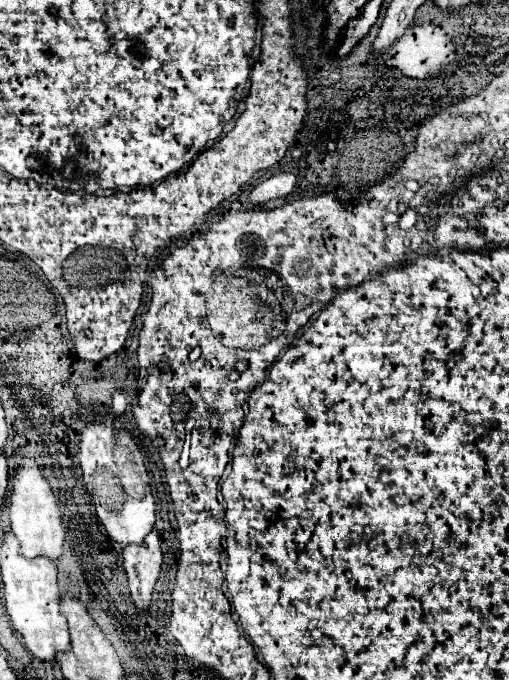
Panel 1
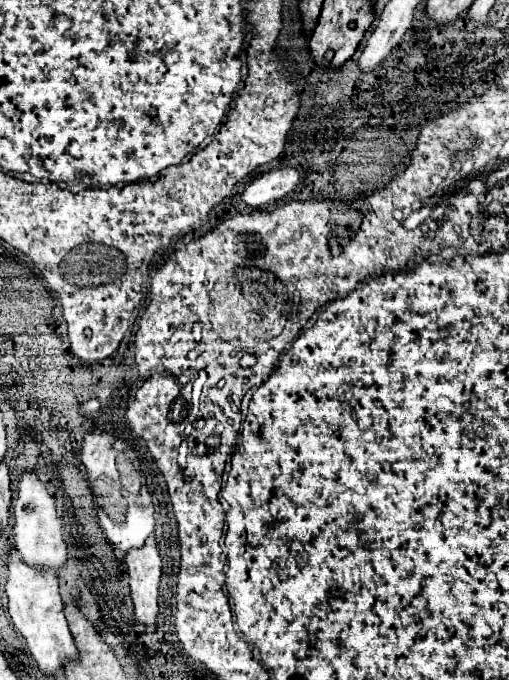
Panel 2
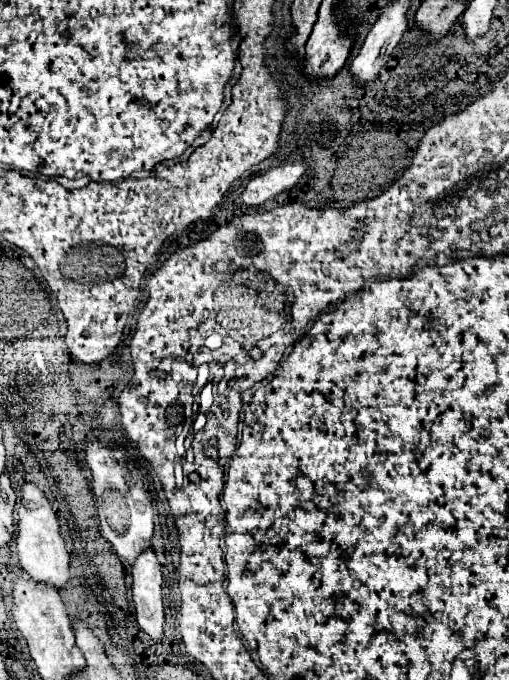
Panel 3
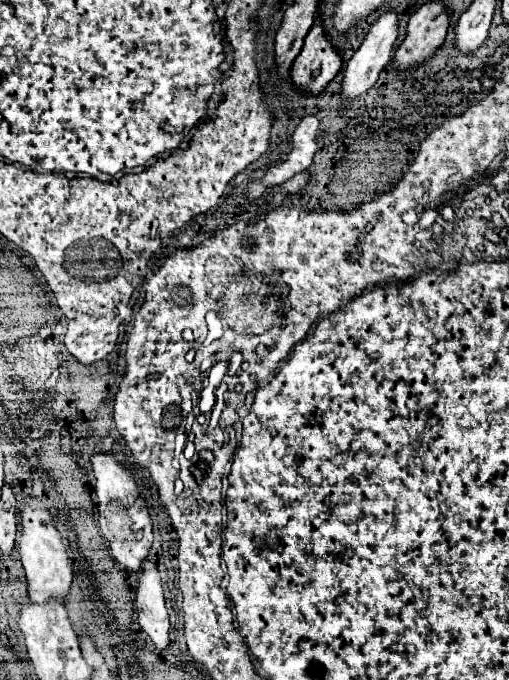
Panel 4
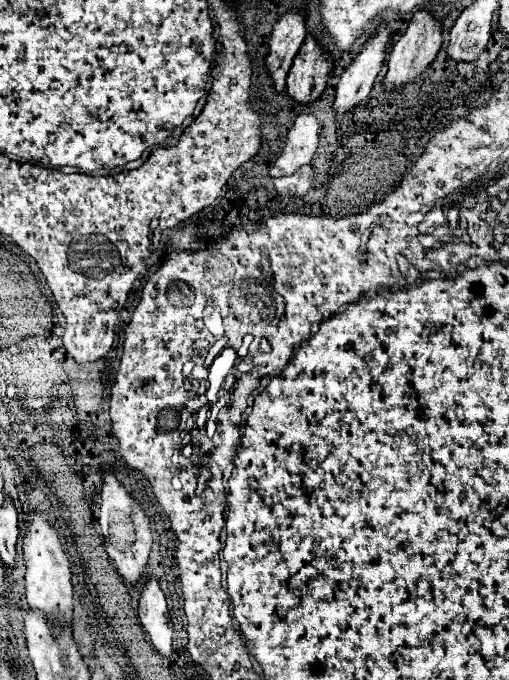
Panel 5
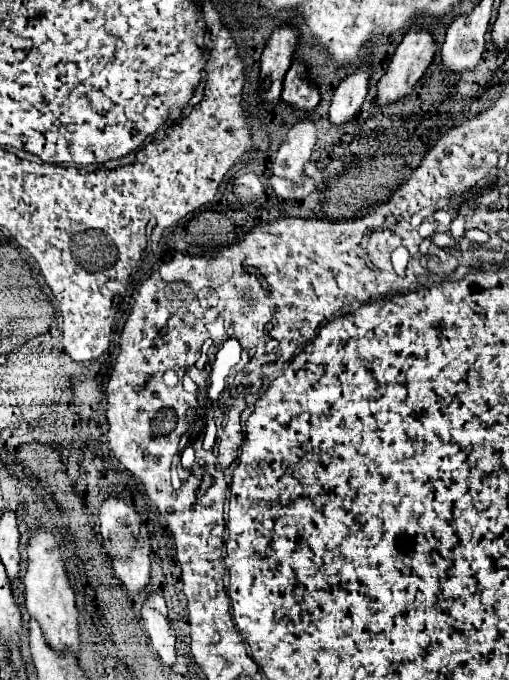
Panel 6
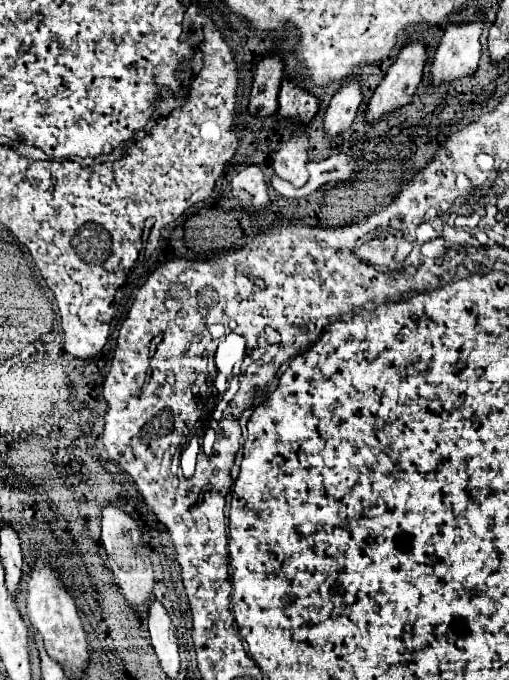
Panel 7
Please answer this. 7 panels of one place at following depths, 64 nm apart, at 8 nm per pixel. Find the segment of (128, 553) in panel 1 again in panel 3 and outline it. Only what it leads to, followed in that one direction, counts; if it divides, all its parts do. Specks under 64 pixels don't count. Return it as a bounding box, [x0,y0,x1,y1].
[132,546,164,640]

